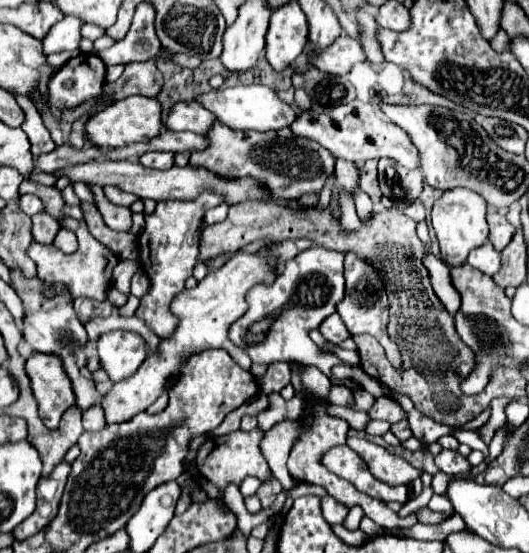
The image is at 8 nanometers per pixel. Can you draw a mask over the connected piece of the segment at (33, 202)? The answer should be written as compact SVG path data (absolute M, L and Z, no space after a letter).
M23 195L19 201L19 207L27 213L27 215L37 215L37 213L45 213L45 205L37 195Z

